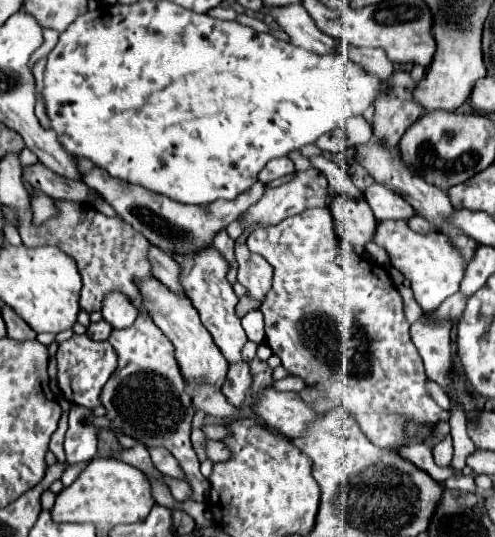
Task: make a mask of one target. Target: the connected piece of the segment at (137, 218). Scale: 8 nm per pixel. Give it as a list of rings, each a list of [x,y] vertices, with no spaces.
[[[78,159],[78,169],[90,189],[100,193],[106,203],[114,207],[118,217],[122,217],[128,225],[132,225],[138,233],[142,233],[152,245],[160,247],[168,255],[182,255],[182,257],[194,257],[200,249],[212,247],[214,237],[220,229],[228,227],[232,221],[236,221],[258,197],[264,193],[264,185],[258,181],[254,183],[254,189],[242,193],[234,201],[214,201],[210,205],[194,207],[194,205],[182,205],[174,199],[162,197],[154,191],[142,189],[138,185],[130,185],[126,181],[120,181],[116,177],[110,177],[104,169],[98,169],[86,159]]]

